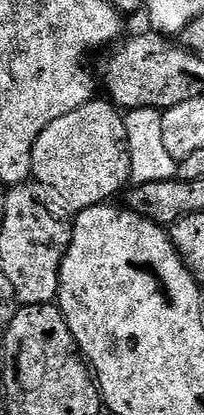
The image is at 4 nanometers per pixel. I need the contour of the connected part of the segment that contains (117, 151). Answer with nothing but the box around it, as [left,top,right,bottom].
[31,97,131,213]

